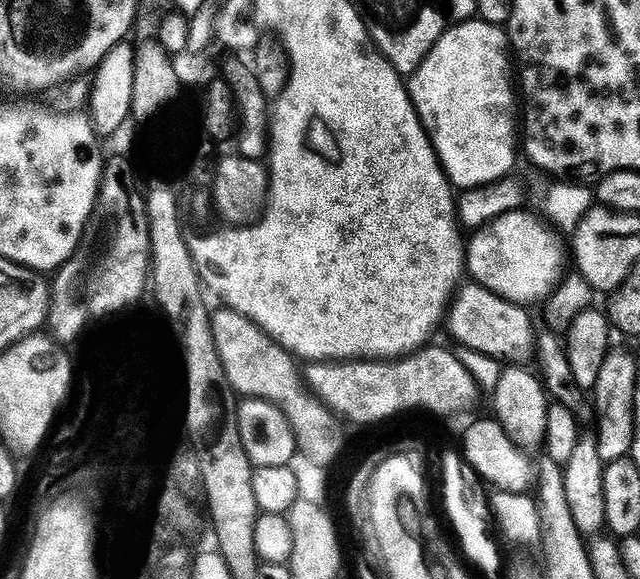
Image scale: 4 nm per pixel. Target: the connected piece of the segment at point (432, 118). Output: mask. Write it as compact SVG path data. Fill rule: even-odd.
M475 17L466 23L452 26L437 41L437 45L418 64L415 76L409 79L409 90L411 92L411 104L415 107L415 112L419 114L419 119L423 122L423 127L427 131L427 136L431 138L431 143L439 155L439 161L443 165L443 172L451 180L451 186L455 189L468 189L475 187L489 186L498 182L499 179L506 179L516 169L515 167L515 143L517 147L517 135L515 139L515 95L517 99L517 87L511 84L511 63L513 67L513 51L509 46L509 35L503 27L495 27L492 23L485 23L482 19Z

